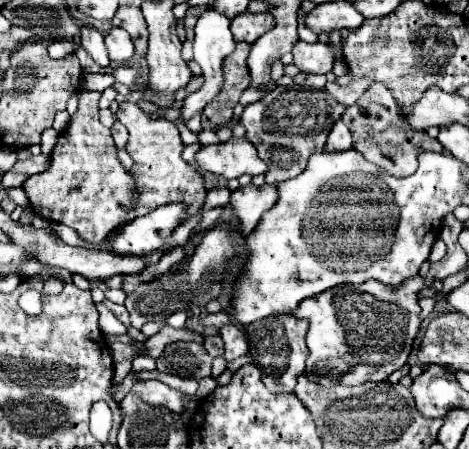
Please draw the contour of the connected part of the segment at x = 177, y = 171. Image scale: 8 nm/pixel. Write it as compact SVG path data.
M120 104L120 112L116 112L116 118L128 128L130 138L126 144L128 154L134 160L134 166L130 168L130 174L136 178L136 202L134 202L134 210L126 214L124 222L120 222L120 226L136 220L138 216L144 216L152 210L156 210L156 206L164 206L170 202L184 202L186 204L186 212L180 216L180 224L186 218L196 216L206 200L206 186L204 186L204 178L202 174L186 164L182 160L182 138L178 128L168 122L166 118L156 118L150 120L148 114L144 114L138 104Z

